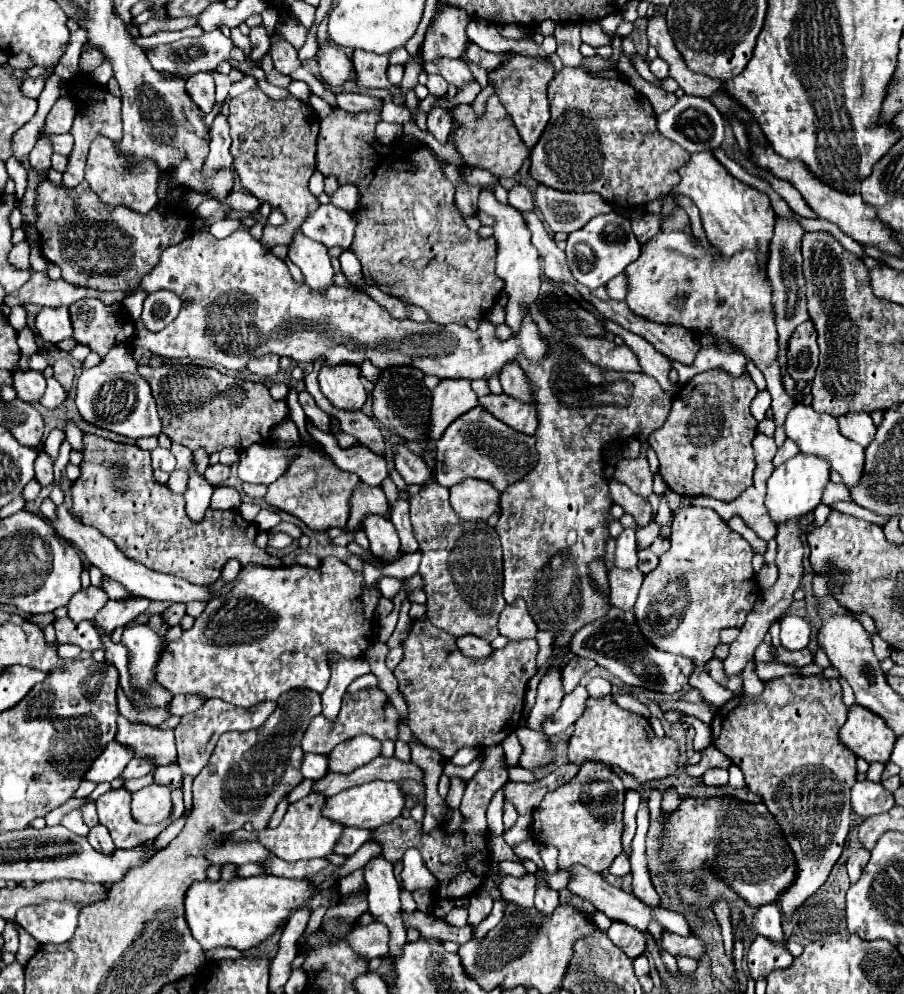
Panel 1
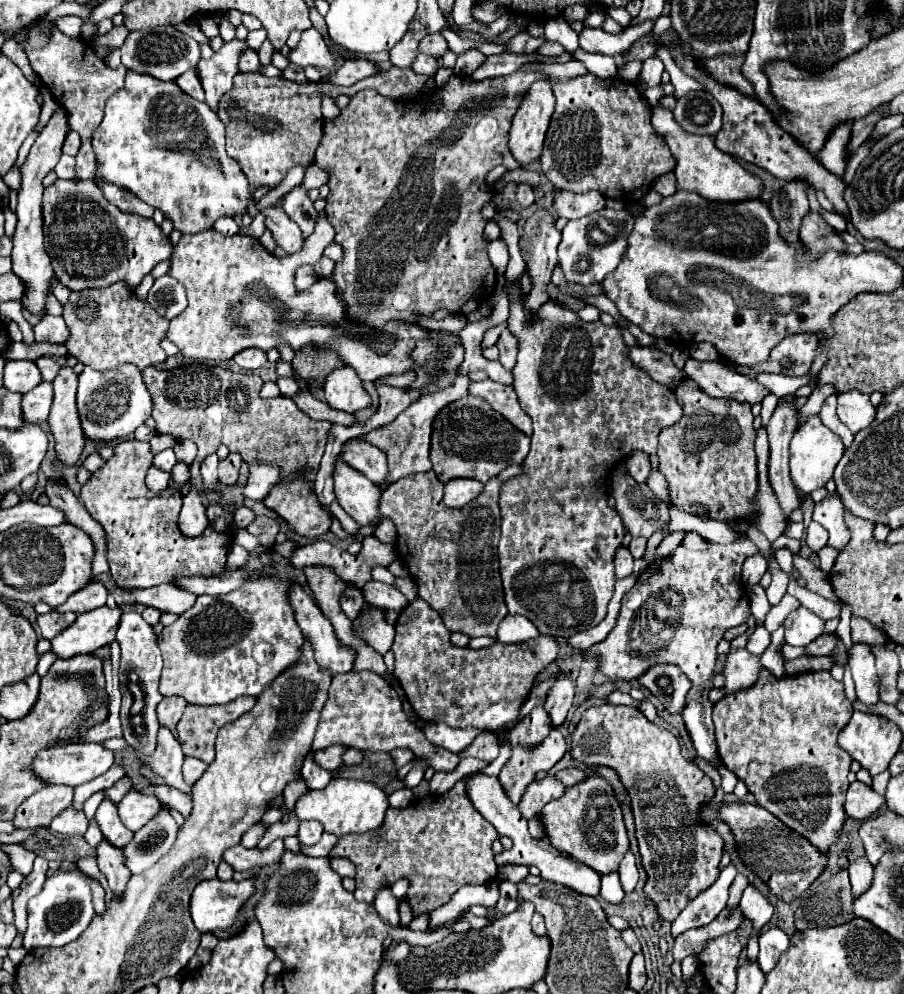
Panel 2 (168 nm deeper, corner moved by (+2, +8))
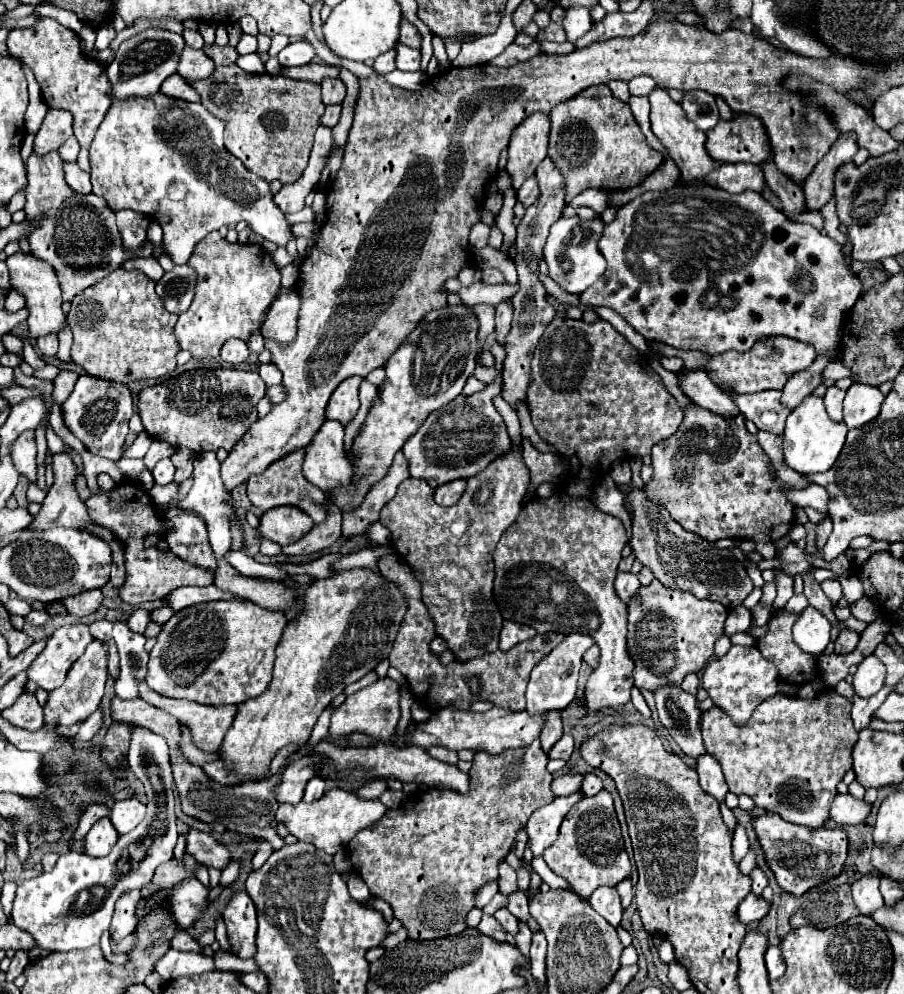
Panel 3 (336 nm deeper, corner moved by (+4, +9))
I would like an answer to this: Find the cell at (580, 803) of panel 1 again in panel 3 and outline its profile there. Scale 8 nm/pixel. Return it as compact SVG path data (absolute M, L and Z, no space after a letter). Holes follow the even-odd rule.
M603 789L601 795L583 797L577 805L573 805L561 823L557 841L543 851L543 859L555 875L567 879L571 889L585 899L601 885L617 887L617 883L627 879L631 875L631 863L623 847L611 793Z

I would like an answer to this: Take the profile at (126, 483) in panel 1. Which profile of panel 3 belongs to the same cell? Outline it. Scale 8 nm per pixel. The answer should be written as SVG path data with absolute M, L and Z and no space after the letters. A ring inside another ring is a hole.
M127 481L121 485L115 485L111 491L101 491L97 495L91 495L87 501L89 515L93 521L109 529L113 535L117 535L125 547L125 569L127 579L125 585L119 589L121 599L129 605L139 605L145 601L165 599L171 591L185 585L197 585L207 587L213 583L213 575L193 567L191 563L179 559L171 551L159 551L157 541L165 535L165 523L167 519L163 515L157 515L151 497L137 487L137 483Z

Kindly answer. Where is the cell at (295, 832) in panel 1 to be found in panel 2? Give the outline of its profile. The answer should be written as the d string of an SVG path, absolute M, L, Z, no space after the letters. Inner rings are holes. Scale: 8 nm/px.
M301 820L299 830L297 830L297 840L301 846L313 846L319 842L323 834L323 824L317 820Z

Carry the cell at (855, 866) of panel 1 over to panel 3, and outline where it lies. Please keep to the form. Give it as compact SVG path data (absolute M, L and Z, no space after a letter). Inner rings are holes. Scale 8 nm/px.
M865 875L863 879L851 885L851 891L861 915L871 917L873 911L883 907L883 897L879 891L879 875Z

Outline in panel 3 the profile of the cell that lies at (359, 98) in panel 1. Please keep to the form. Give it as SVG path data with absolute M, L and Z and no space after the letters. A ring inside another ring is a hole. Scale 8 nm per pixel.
M331 105L331 107L327 107L325 113L323 113L323 117L321 117L321 125L333 129L333 127L337 125L337 121L339 121L339 115L341 115L341 105Z

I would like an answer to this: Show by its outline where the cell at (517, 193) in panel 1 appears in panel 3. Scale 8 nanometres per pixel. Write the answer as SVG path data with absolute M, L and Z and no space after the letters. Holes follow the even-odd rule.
M531 177L531 179L527 179L527 183L523 183L523 187L519 189L517 199L519 199L525 207L529 207L529 205L535 203L537 197L539 197L539 185L537 185L537 179Z

